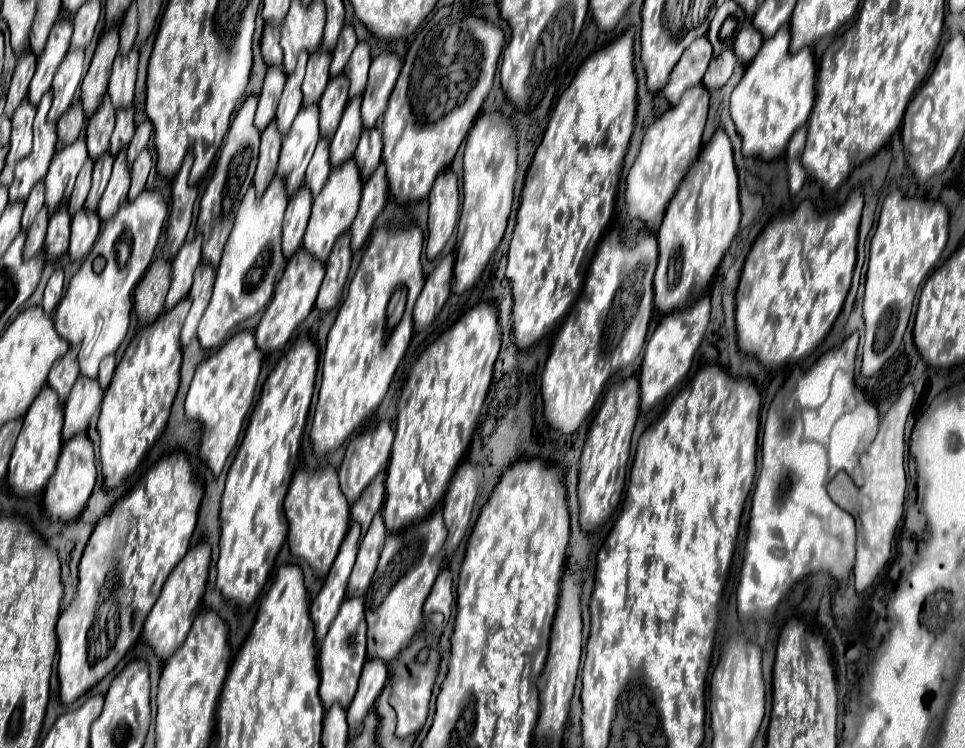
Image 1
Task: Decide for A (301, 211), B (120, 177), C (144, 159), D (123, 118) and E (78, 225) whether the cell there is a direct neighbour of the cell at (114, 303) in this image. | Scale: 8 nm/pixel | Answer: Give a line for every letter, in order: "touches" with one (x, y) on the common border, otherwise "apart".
A: apart
B: touches (115, 213)
C: touches (136, 196)
D: apart
E: touches (94, 242)

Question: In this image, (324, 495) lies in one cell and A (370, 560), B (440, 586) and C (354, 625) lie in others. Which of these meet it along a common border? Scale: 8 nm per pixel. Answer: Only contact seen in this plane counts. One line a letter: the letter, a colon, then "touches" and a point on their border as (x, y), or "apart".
A: apart
B: apart
C: apart

